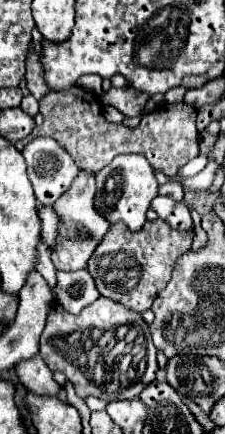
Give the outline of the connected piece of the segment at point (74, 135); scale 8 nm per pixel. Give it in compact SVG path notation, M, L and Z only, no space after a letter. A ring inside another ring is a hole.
M77 85L65 91L47 93L39 101L39 107L41 107L43 123L39 125L37 133L57 139L73 157L79 169L91 169L93 173L97 173L99 169L109 165L113 157L121 153L141 153L149 159L155 171L173 177L179 171L179 167L183 167L189 159L199 155L197 111L187 103L173 103L173 105L165 103L163 109L145 115L135 131L131 131L125 125L115 125L105 121L95 95Z

